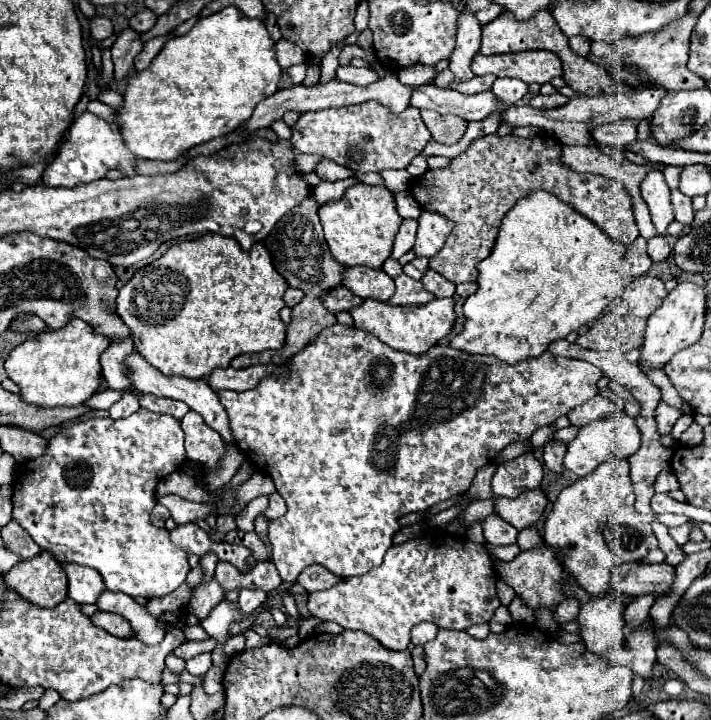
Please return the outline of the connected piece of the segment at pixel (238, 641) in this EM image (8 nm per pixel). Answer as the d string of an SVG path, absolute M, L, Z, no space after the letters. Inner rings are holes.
M234 635L234 637L230 637L230 641L226 643L224 651L232 657L232 655L240 653L240 651L244 649L244 645L246 645L246 637L244 637L244 635Z

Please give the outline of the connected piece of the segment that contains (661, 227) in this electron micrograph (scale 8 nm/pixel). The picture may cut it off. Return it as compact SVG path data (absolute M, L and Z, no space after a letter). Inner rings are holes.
M662 171L646 173L646 177L640 183L640 191L642 191L642 199L650 209L652 223L658 235L664 235L666 227L674 221L674 217L672 217L672 205L670 205L670 189L664 181Z

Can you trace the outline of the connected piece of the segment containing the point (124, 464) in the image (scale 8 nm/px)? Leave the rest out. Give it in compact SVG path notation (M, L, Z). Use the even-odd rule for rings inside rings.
M142 407L118 421L94 417L74 423L48 441L48 451L40 459L18 467L12 493L12 515L40 549L48 551L58 563L66 561L96 569L108 591L146 599L166 595L186 579L190 565L186 561L188 555L170 543L168 529L158 529L150 523L150 511L156 505L154 489L158 481L184 463L184 440L178 419Z

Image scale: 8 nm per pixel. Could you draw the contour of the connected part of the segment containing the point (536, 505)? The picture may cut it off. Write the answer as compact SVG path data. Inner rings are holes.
M532 489L520 493L516 499L498 497L494 505L494 513L498 513L502 519L506 519L510 525L514 525L518 531L524 527L534 525L544 509L548 505L548 499L542 489Z

